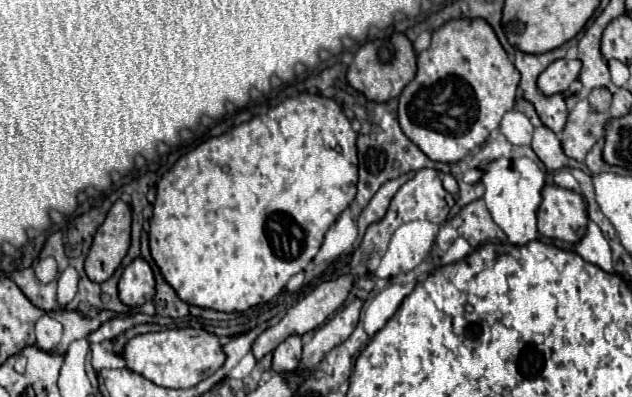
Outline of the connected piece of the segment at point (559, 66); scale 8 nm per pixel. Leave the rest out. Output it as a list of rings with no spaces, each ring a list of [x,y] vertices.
[[[558,59],[554,61],[546,71],[540,73],[538,77],[538,89],[544,95],[556,95],[568,89],[568,85],[578,77],[580,73],[580,61],[568,61],[568,59]]]

